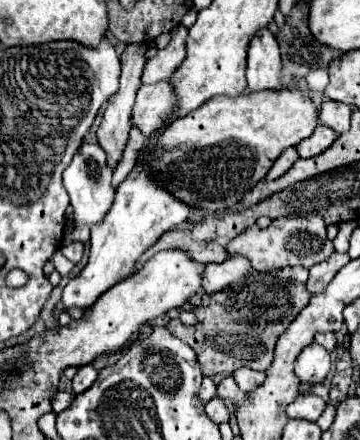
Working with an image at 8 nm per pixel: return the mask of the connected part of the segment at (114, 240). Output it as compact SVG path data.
M135 164L131 174L119 184L111 212L107 212L103 224L95 224L95 228L91 228L89 262L83 272L65 286L61 298L65 310L71 306L87 310L105 290L127 278L147 248L151 248L165 232L185 224L189 210L191 208L179 204L179 200L175 200L175 196L171 196L171 192L167 192L159 180L147 180L147 172Z

